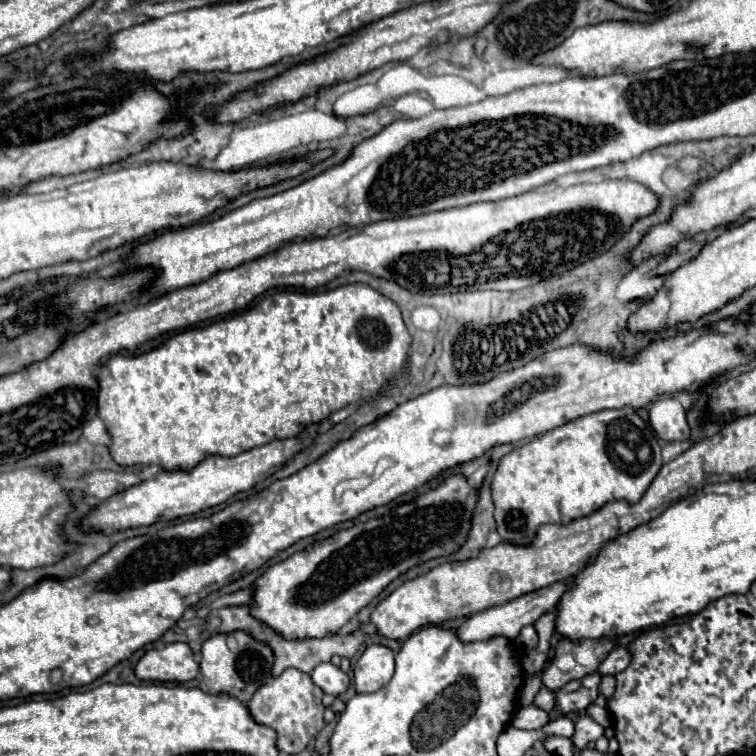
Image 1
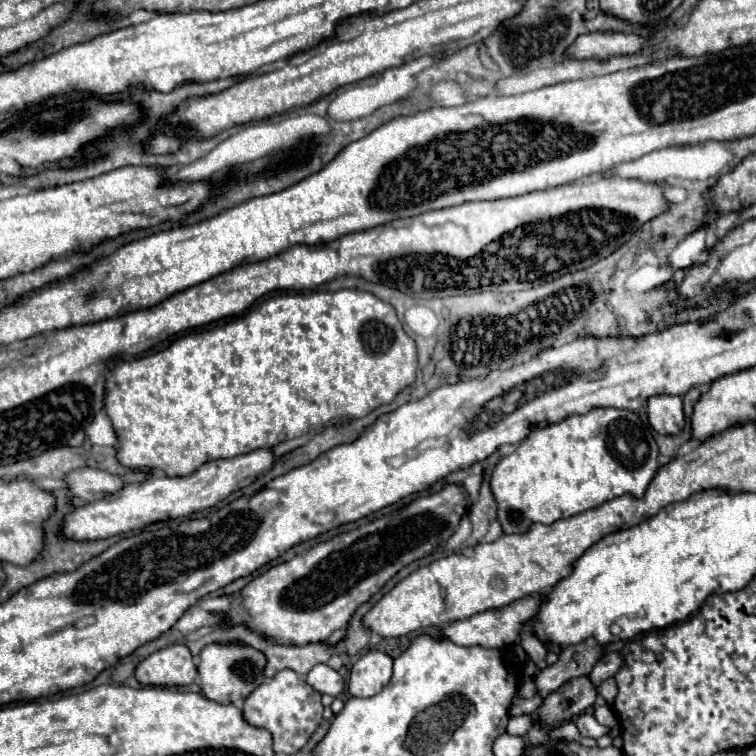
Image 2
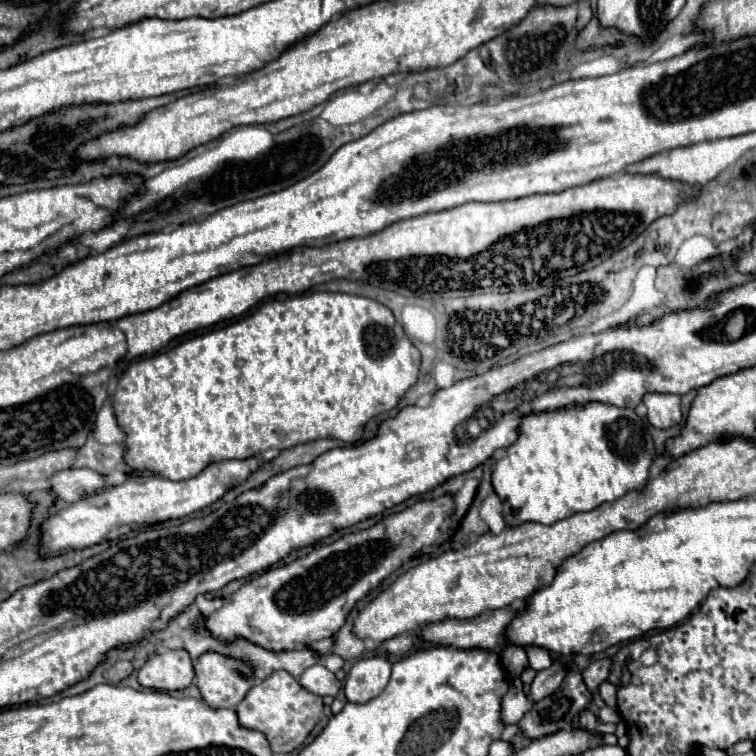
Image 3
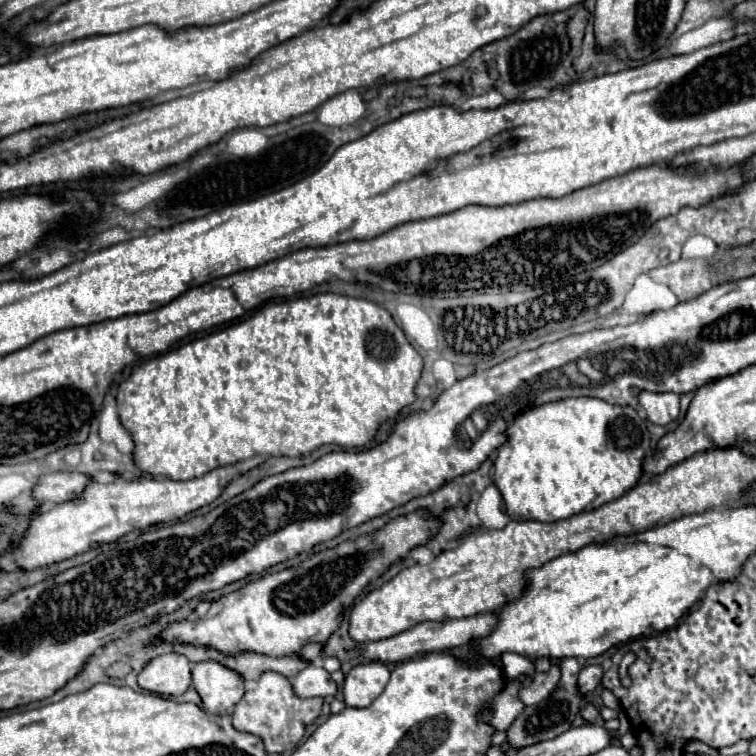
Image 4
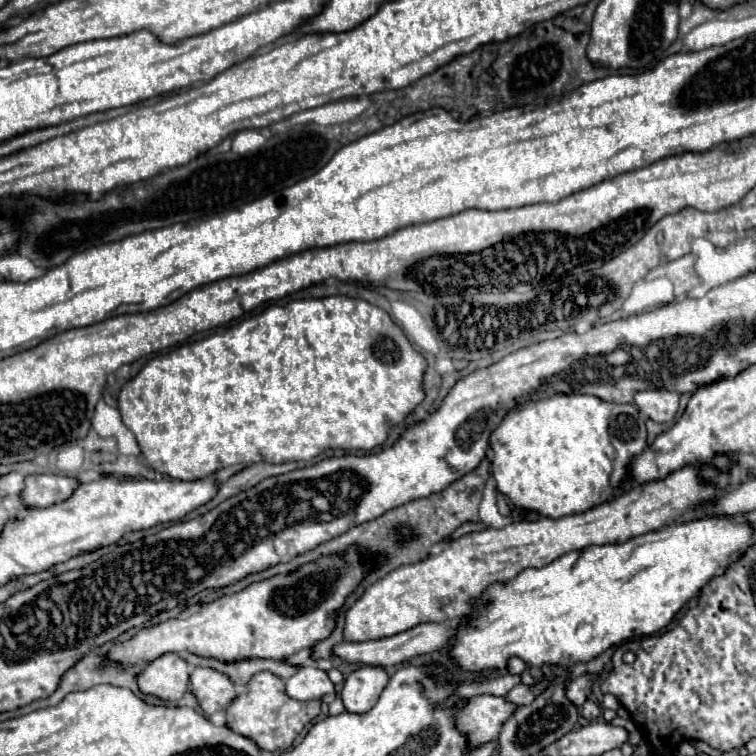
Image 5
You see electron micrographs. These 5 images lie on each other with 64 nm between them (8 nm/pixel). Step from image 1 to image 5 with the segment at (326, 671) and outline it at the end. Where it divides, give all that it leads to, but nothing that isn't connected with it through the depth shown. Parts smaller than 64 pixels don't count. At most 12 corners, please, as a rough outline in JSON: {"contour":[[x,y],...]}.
{"contour":[[306,666],[286,680],[290,698],[334,694],[324,670]]}

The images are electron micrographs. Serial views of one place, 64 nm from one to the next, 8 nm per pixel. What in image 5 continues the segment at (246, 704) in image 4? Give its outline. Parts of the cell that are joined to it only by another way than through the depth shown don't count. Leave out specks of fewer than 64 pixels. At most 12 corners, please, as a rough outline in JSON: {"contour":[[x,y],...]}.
{"contour":[[260,672],[226,708],[226,724],[262,750],[290,750],[320,700],[290,700]]}

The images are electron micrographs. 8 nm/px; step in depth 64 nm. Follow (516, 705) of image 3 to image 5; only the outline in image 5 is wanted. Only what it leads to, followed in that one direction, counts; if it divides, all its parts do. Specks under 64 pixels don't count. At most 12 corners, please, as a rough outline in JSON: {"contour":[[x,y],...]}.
{"contour":[[474,696],[456,714],[472,748],[496,740],[518,706]]}

